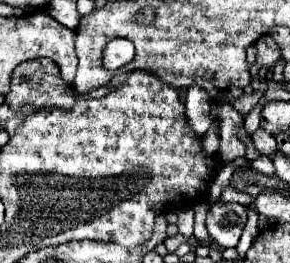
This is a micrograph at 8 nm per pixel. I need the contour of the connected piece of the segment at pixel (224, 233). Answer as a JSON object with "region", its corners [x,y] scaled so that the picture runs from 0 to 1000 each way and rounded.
{"region":[[[745,764],[745,825],[731,817],[731,787],[724,787],[710,871],[759,939],[814,939],[848,863],[848,833],[855,825],[841,779]]]}

